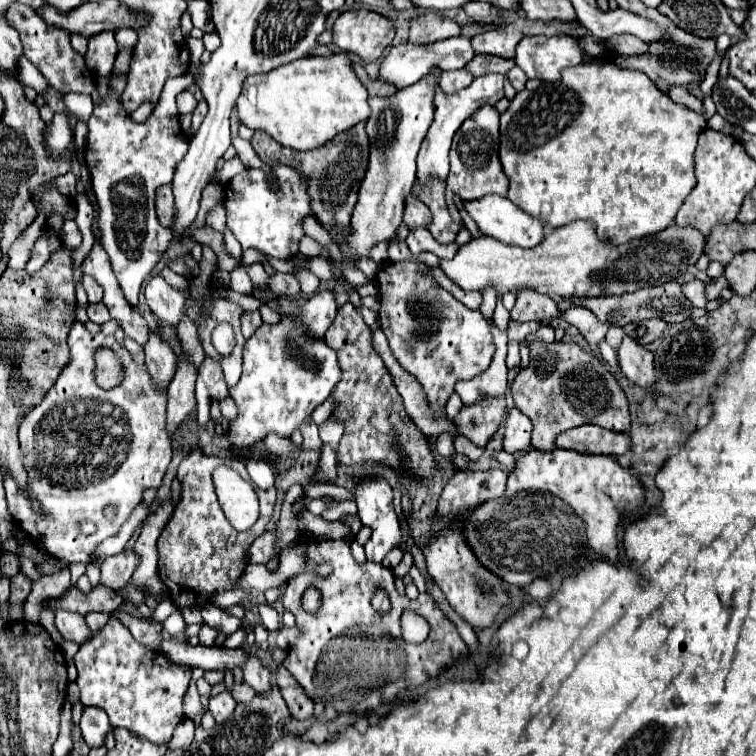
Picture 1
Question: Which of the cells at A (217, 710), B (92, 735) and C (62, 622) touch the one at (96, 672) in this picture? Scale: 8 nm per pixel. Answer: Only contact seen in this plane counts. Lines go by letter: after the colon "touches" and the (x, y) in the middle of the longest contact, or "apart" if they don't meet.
A: apart
B: touches (105, 713)
C: touches (86, 641)

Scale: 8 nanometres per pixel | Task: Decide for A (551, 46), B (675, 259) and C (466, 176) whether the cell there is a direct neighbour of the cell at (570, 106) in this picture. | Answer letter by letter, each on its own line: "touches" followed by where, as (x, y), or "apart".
A: touches (561, 73)
B: touches (608, 241)
C: touches (500, 159)

